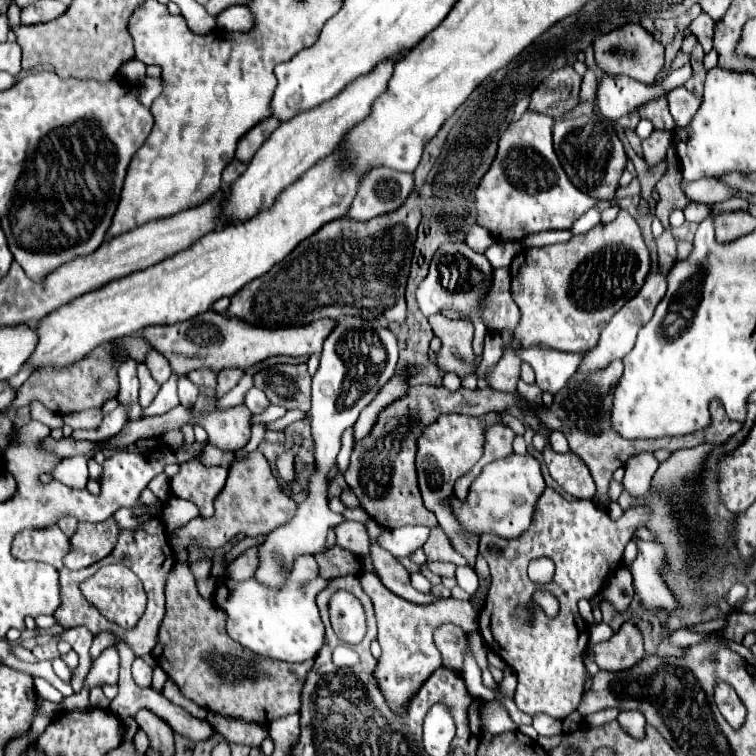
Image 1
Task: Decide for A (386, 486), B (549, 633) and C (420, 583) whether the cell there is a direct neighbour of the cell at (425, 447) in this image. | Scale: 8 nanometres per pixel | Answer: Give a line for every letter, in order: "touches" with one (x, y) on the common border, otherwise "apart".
A: touches (416, 450)
B: touches (477, 544)
C: apart

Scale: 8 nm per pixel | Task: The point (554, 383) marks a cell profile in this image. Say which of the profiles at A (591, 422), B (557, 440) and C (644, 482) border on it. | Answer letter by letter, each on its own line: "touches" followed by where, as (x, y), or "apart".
A: touches (565, 385)
B: apart
C: apart

